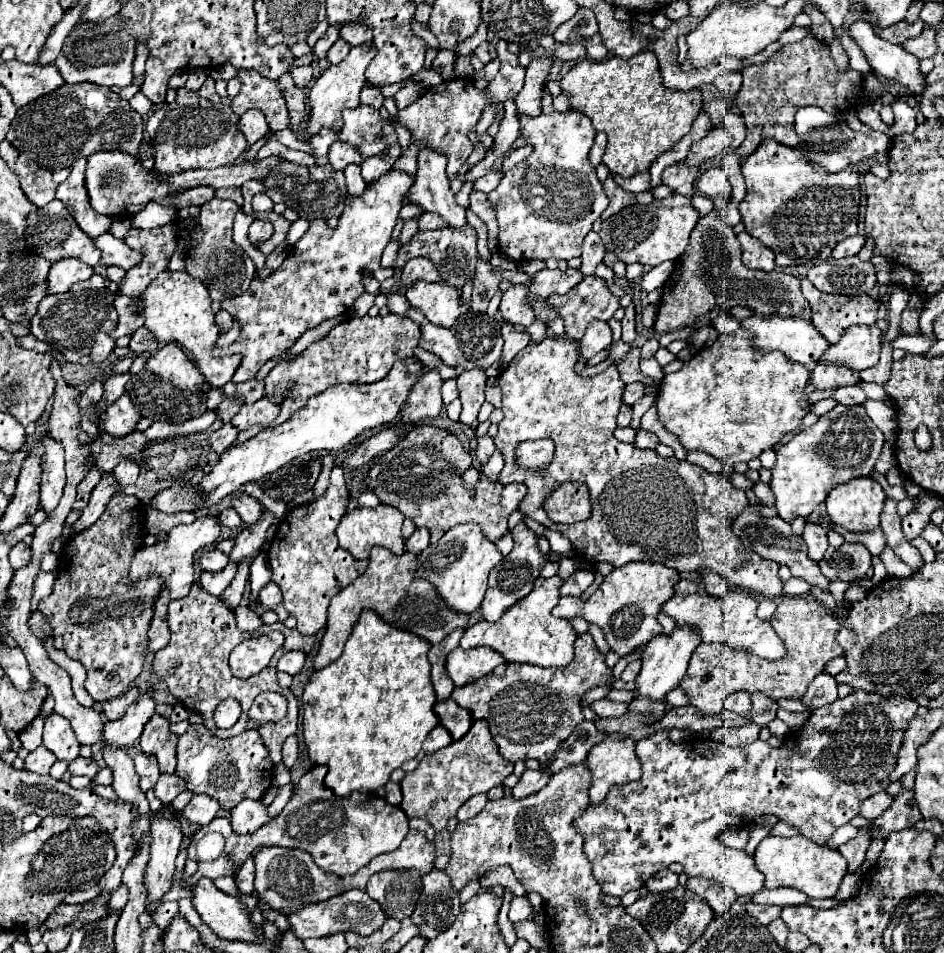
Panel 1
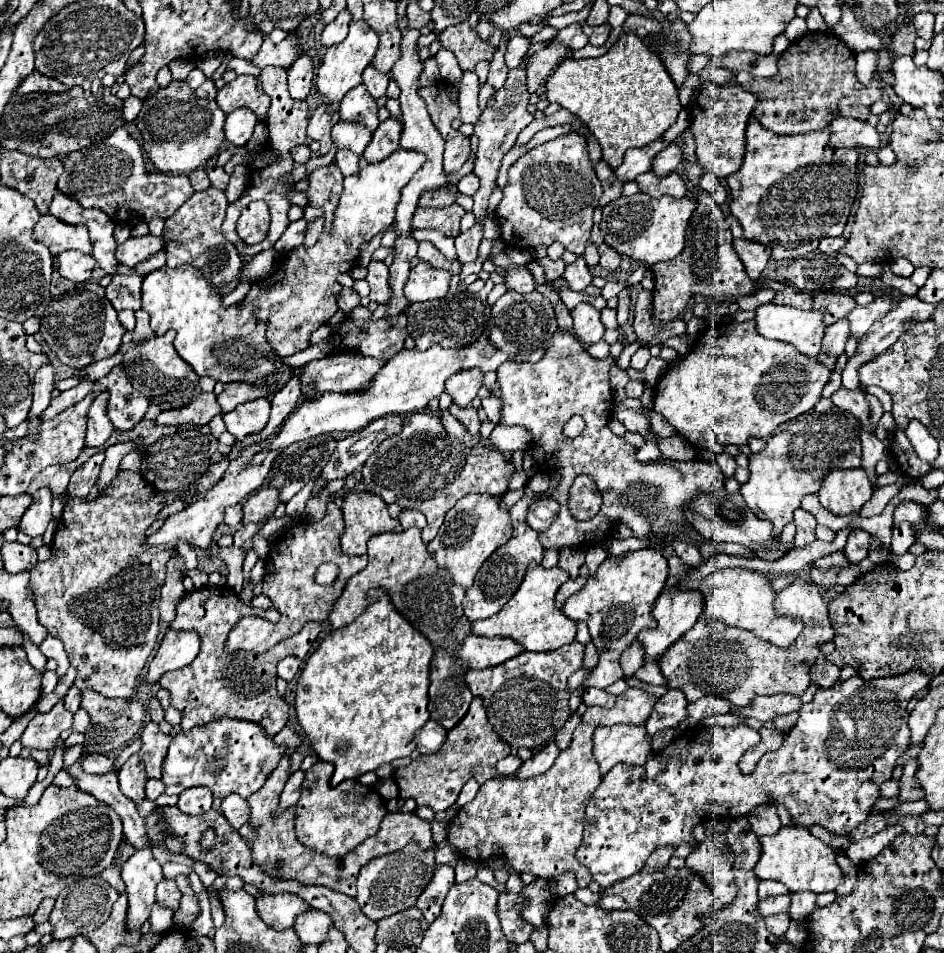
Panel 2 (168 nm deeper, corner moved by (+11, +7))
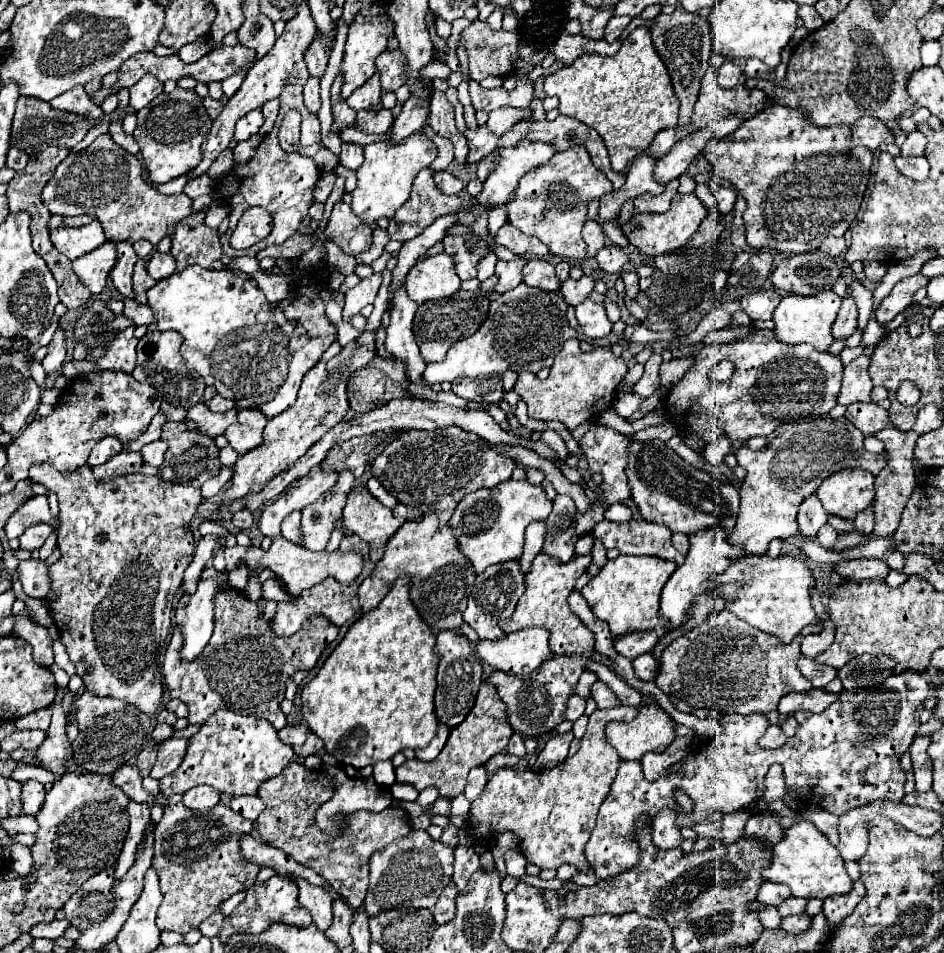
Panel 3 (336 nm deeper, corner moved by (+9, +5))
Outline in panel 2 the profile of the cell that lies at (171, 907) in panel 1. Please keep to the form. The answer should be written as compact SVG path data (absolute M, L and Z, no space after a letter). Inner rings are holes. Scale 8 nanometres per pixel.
M155 903L153 909L151 909L151 915L149 915L149 921L151 921L153 933L163 935L163 933L169 931L169 927L173 923L173 913L171 913L169 907L161 907L161 905Z

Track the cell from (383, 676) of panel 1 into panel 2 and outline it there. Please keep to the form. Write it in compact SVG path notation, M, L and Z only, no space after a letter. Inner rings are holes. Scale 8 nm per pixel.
M371 589L369 593L371 597L375 597L375 601L367 607L367 611L363 615L359 615L351 625L343 627L343 629L335 629L331 631L319 645L319 649L307 659L299 681L297 681L297 697L295 697L295 705L297 705L297 719L299 725L303 727L303 731L307 733L307 739L311 743L311 747L315 749L315 753L323 759L323 761L331 761L335 763L335 773L331 779L331 785L339 785L341 781L347 779L357 779L367 771L375 771L379 765L383 763L391 763L393 759L399 757L409 757L411 751L415 749L415 731L421 729L427 721L429 721L429 711L427 711L427 689L429 689L429 669L431 669L431 657L435 653L431 641L427 641L427 637L423 637L401 613L397 613L397 609L391 605L391 597L385 589Z

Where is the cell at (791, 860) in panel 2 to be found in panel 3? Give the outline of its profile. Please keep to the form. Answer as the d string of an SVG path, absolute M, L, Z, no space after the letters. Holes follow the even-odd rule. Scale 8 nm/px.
M809 821L795 823L791 829L785 831L783 839L777 845L773 845L771 865L761 871L761 877L763 881L787 885L795 897L803 899L825 899L829 895L847 893L853 887L853 881L843 867L839 851L833 845L829 845L827 837L819 833Z

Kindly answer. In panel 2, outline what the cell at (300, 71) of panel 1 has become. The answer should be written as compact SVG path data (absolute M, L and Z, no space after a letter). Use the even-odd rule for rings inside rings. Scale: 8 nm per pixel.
M301 55L289 69L289 91L291 91L291 97L297 97L297 99L307 99L311 87L313 87L313 77L315 77L315 71L313 71L313 61L309 55Z

